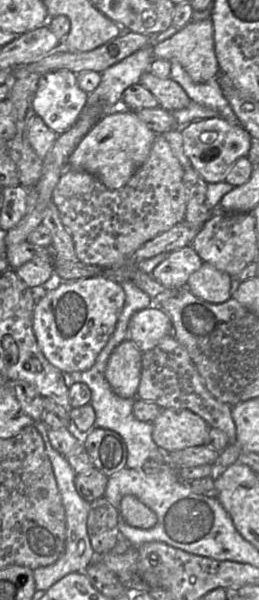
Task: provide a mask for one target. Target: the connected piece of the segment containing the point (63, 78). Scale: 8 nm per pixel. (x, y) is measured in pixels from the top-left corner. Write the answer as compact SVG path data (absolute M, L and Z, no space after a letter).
M57 70L40 76L33 99L35 114L60 135L78 120L88 94L78 85L77 74L70 70Z

